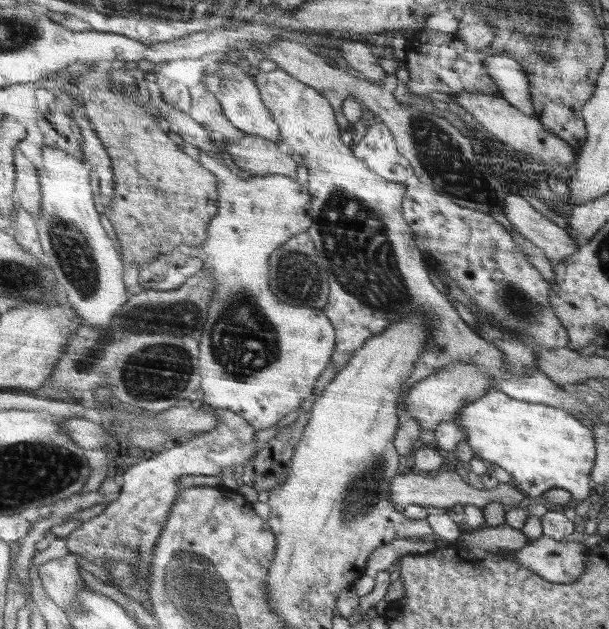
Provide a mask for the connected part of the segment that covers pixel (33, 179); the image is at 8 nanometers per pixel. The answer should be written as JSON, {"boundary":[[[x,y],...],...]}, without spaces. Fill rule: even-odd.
{"boundary":[[[17,148],[17,194],[21,194],[21,202],[23,206],[33,212],[35,216],[39,216],[43,212],[43,188],[41,188],[41,177],[37,174],[33,162],[29,160]]]}

